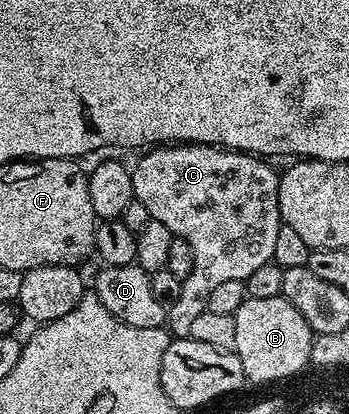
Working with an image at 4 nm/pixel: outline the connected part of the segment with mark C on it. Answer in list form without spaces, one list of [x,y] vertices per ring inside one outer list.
[[[162,144],[157,148],[150,148],[145,151],[146,154],[138,163],[133,163],[130,175],[132,176],[132,188],[134,189],[135,199],[144,204],[144,208],[148,208],[151,219],[153,221],[164,224],[164,228],[168,228],[168,232],[172,232],[174,237],[180,240],[188,240],[188,248],[192,248],[192,256],[194,257],[194,267],[188,277],[182,279],[182,287],[180,288],[180,300],[176,300],[176,304],[172,304],[168,308],[168,330],[174,338],[189,338],[190,329],[196,320],[196,316],[200,316],[200,312],[207,310],[208,296],[212,296],[212,292],[220,284],[225,284],[227,280],[240,280],[245,282],[248,276],[252,276],[252,272],[256,272],[256,268],[264,268],[264,264],[272,261],[272,247],[276,245],[276,232],[280,232],[283,226],[282,213],[280,212],[280,204],[278,203],[278,179],[279,171],[273,170],[269,166],[267,159],[262,156],[255,156],[237,150],[228,150],[217,146],[204,146],[201,144]]]

